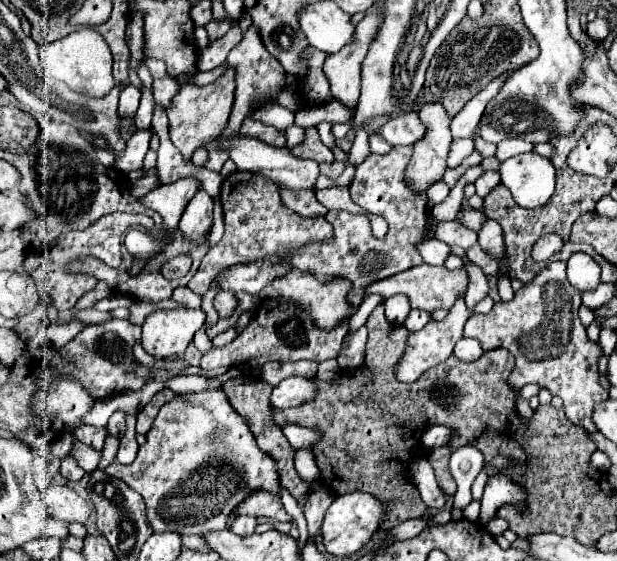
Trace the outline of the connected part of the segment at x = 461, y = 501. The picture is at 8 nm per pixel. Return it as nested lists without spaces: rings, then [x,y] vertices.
[[[465,445],[453,452],[449,460],[450,473],[457,481],[453,507],[467,507],[471,503],[471,486],[484,466],[484,456],[476,447]]]

